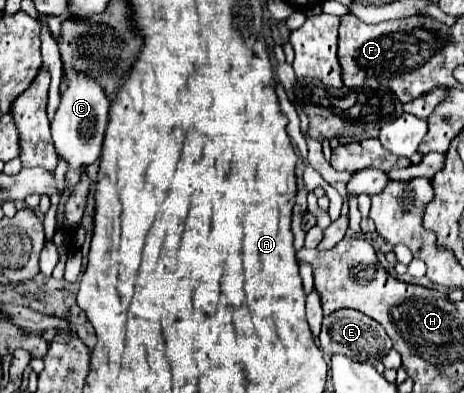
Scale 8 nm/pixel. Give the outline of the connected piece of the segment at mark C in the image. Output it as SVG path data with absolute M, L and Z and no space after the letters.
M69 72L69 86L61 94L61 104L55 112L55 120L51 122L51 134L57 154L69 162L69 168L87 166L99 158L103 146L103 134L109 118L107 112L109 112L109 100L103 94L101 86L81 74Z

